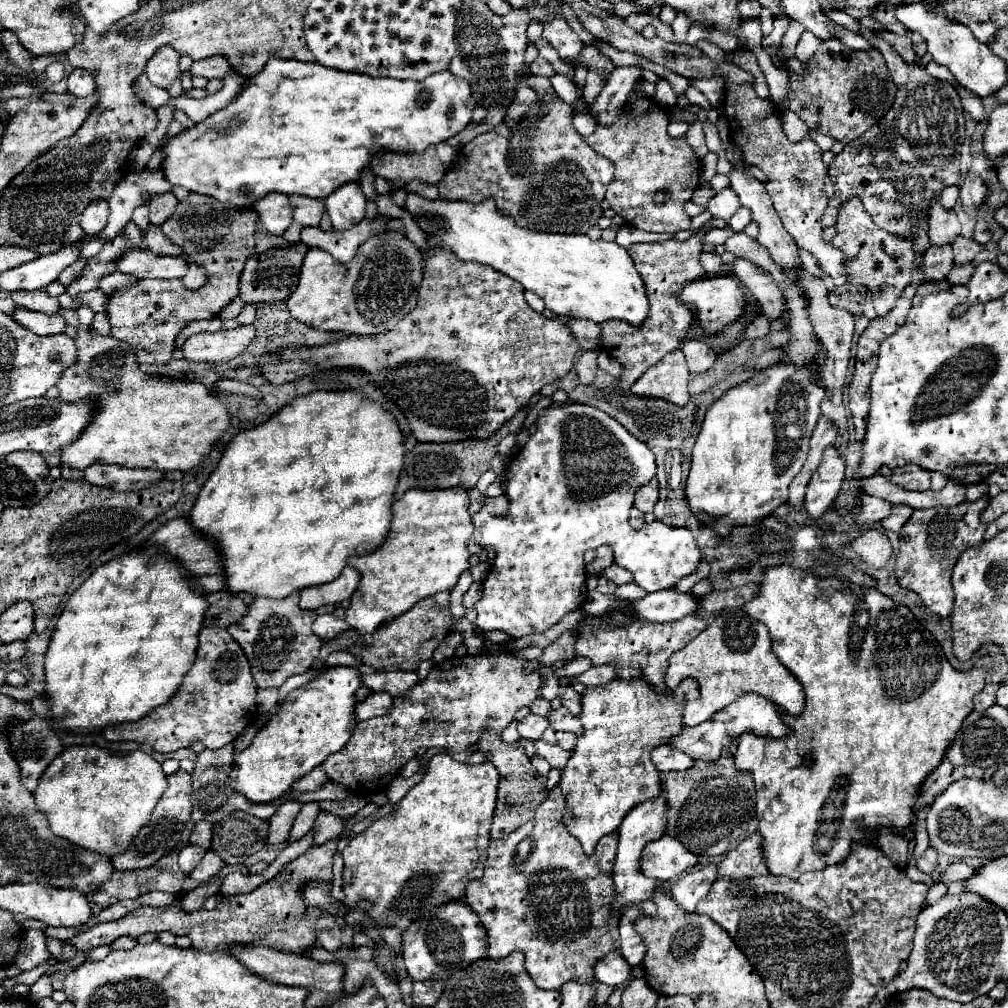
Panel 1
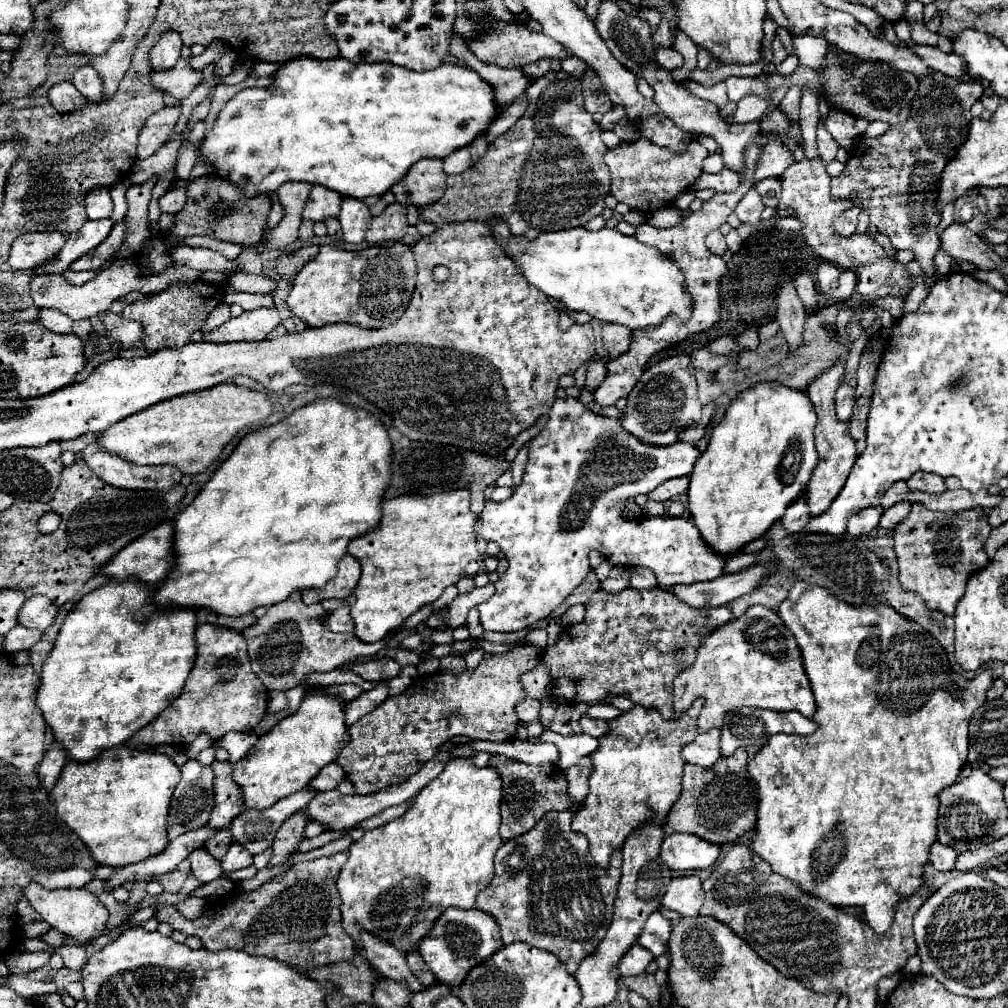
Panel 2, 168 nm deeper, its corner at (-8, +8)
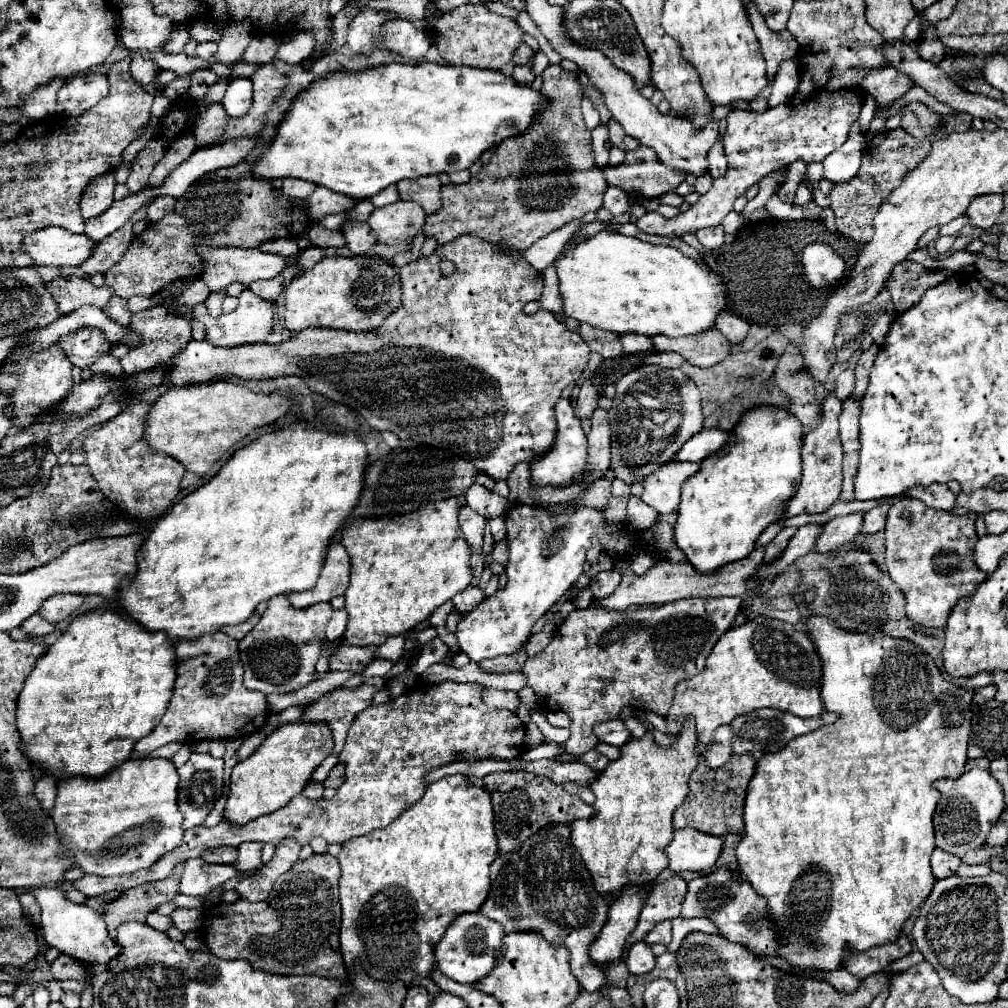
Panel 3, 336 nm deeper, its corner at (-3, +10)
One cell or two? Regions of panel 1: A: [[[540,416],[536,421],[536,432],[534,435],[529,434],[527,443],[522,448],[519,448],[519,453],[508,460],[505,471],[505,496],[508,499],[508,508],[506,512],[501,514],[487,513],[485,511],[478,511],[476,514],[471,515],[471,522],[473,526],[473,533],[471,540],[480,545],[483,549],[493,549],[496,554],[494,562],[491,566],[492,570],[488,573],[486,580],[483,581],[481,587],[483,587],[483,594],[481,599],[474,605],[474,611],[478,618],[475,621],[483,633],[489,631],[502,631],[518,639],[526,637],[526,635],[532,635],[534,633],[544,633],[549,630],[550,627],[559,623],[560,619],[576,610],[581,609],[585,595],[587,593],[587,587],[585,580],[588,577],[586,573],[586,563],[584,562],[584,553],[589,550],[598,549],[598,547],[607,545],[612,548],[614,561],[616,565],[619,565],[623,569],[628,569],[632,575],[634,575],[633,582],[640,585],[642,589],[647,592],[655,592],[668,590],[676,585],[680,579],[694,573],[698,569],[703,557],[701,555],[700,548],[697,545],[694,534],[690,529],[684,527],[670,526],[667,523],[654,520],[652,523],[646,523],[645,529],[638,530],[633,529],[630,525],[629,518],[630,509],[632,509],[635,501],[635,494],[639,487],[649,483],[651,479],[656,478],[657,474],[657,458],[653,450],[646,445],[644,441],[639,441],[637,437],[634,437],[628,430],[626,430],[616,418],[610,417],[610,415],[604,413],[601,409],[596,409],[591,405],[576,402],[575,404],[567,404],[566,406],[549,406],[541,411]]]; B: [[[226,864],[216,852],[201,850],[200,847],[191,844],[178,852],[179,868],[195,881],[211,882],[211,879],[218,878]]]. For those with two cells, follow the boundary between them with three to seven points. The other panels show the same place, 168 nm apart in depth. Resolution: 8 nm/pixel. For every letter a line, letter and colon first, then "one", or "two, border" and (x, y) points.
A: one
B: two, border (206, 850), (198, 865), (188, 875)

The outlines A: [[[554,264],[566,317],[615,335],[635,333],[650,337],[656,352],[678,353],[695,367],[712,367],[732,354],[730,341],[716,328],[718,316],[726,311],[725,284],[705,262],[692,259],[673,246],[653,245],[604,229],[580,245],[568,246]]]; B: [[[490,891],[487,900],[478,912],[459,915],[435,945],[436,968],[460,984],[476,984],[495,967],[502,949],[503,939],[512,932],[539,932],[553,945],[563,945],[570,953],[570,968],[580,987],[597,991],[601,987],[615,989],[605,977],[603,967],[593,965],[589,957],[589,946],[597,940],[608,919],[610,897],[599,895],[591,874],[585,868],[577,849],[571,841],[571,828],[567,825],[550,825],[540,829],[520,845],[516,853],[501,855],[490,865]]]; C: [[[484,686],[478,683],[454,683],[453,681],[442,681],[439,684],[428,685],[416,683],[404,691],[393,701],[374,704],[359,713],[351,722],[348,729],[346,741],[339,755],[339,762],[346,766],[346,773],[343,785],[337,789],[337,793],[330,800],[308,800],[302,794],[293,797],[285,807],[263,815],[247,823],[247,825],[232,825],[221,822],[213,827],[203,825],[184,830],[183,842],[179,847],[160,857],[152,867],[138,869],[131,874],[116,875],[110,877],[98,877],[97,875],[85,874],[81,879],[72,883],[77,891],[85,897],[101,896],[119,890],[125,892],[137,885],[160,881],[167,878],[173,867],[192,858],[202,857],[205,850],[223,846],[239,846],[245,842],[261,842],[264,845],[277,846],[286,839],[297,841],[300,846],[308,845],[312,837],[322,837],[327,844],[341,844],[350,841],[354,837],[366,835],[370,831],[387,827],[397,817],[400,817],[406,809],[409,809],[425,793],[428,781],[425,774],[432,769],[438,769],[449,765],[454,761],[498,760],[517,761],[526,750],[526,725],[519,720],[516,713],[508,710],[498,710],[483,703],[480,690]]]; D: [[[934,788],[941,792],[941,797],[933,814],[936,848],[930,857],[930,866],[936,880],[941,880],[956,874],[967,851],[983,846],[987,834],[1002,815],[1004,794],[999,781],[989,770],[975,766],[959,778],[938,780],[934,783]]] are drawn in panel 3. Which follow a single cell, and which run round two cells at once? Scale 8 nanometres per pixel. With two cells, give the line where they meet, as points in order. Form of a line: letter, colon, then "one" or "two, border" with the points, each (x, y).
A: two, border (715, 328), (708, 328), (701, 332), (675, 337), (663, 334), (656, 334), (650, 337)
B: two, border (477, 912), (496, 920), (502, 926), (505, 934)
C: one
D: two, border (936, 848), (941, 848), (961, 858)

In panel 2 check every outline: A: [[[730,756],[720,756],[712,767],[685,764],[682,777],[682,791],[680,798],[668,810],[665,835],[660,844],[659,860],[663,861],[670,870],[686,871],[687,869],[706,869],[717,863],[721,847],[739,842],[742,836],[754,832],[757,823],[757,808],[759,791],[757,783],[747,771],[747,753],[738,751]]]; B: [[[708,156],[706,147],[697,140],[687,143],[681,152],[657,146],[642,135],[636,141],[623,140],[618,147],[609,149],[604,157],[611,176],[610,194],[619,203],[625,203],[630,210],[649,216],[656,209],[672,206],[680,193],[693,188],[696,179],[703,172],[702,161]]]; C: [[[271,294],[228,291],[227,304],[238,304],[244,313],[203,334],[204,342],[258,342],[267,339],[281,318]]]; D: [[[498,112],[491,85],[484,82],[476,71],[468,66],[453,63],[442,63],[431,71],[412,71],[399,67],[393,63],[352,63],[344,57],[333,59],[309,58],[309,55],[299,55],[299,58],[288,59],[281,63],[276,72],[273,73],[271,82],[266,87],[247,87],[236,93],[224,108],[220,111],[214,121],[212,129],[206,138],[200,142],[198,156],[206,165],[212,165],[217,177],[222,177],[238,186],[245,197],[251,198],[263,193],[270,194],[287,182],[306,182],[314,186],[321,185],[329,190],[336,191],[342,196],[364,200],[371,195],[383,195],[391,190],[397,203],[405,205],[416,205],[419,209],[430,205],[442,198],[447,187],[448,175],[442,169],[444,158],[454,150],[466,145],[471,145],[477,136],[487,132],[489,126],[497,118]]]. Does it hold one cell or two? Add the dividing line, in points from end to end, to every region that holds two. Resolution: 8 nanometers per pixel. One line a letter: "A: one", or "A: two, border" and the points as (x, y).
A: two, border (668, 833), (671, 831), (690, 832), (721, 846)
B: one
C: two, border (274, 308), (260, 306), (244, 311)
D: two, border (442, 160), (438, 157), (421, 157), (391, 189)

